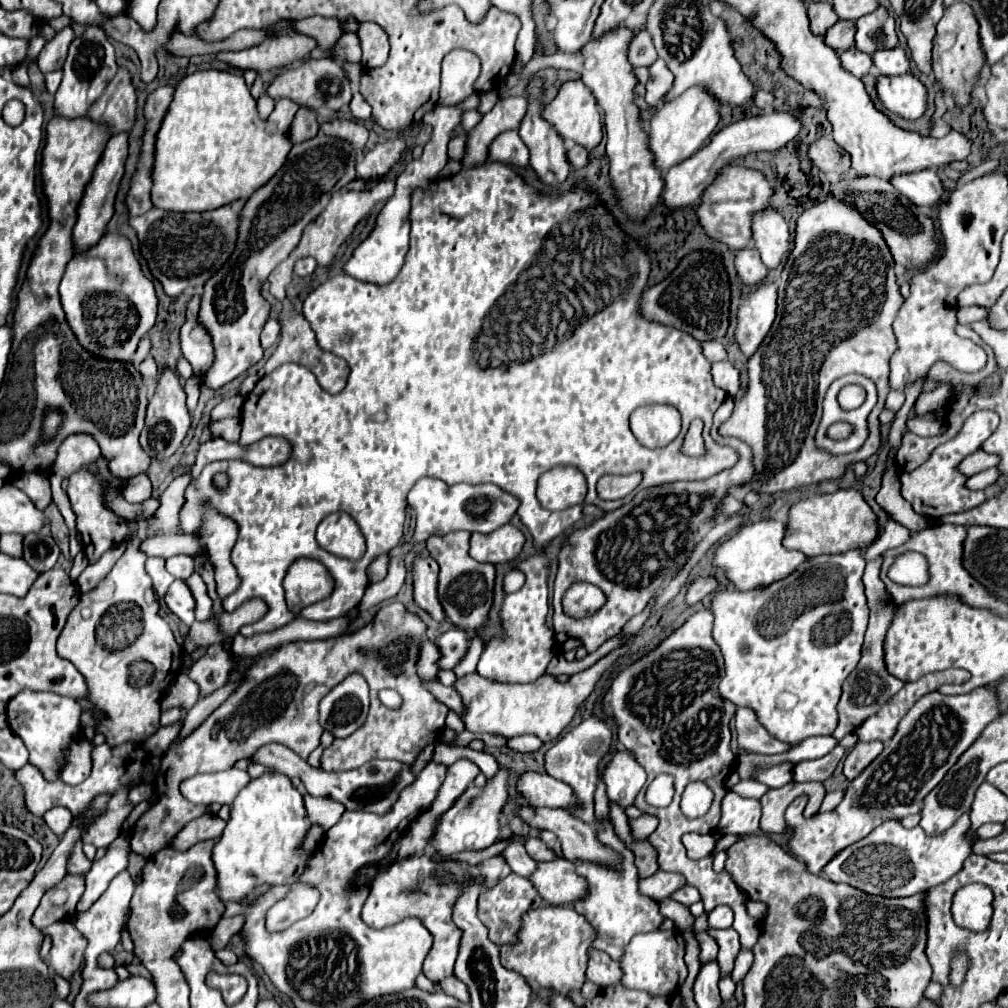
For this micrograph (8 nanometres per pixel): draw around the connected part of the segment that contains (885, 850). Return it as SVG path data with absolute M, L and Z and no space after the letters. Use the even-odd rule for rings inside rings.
M965 812L941 836L927 836L919 826L907 830L897 820L887 820L857 844L837 852L833 862L823 868L823 876L833 882L849 884L867 894L879 894L885 898L913 896L947 882L963 868L965 858L971 854L971 844L965 840L967 828L969 812Z

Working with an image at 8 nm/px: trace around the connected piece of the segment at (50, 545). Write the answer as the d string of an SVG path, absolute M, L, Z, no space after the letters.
M25 534L23 538L23 560L35 570L45 572L51 570L59 558L61 550L51 536L43 534Z

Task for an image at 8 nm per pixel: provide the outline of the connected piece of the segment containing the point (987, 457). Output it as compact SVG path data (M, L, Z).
M977 450L975 454L967 456L961 464L959 464L959 470L965 474L965 476L973 476L977 472L983 472L987 468L993 468L997 466L997 456L995 454L985 454L983 450Z

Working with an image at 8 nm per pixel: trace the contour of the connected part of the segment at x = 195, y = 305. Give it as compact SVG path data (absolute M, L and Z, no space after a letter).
M193 296L186 310L186 321L180 329L181 351L187 361L193 366L195 376L203 376L213 360L213 344L207 328L203 328L201 322L197 322L199 316L199 296Z

